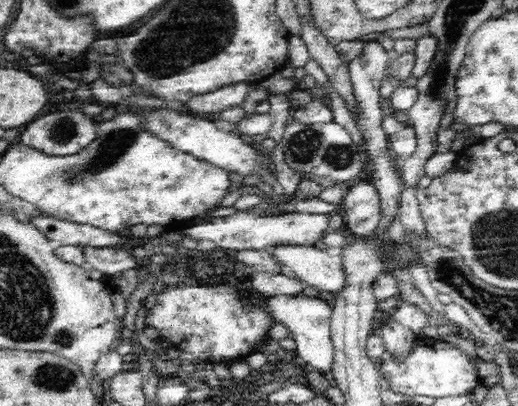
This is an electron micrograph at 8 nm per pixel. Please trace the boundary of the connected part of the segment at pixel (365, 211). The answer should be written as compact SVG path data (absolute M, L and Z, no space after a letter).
M366 177L346 185L346 194L339 206L346 214L345 229L353 235L376 230L380 200L376 187Z

